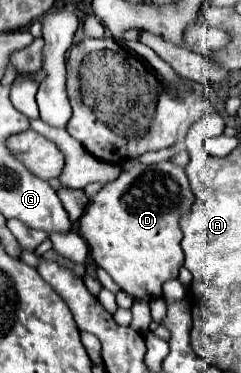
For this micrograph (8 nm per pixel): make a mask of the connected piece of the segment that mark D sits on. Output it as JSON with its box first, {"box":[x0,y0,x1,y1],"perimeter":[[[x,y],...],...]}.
{"box":[79,156,193,300],"perimeter":[[[137,156],[125,158],[121,164],[121,174],[117,180],[105,184],[89,202],[83,218],[79,220],[79,234],[89,242],[91,256],[97,266],[109,272],[109,276],[135,300],[157,300],[163,296],[163,284],[171,278],[177,278],[179,268],[183,266],[181,250],[181,216],[193,206],[193,190],[185,174],[185,166],[175,164],[173,160],[163,160],[157,164],[141,164]]]}

